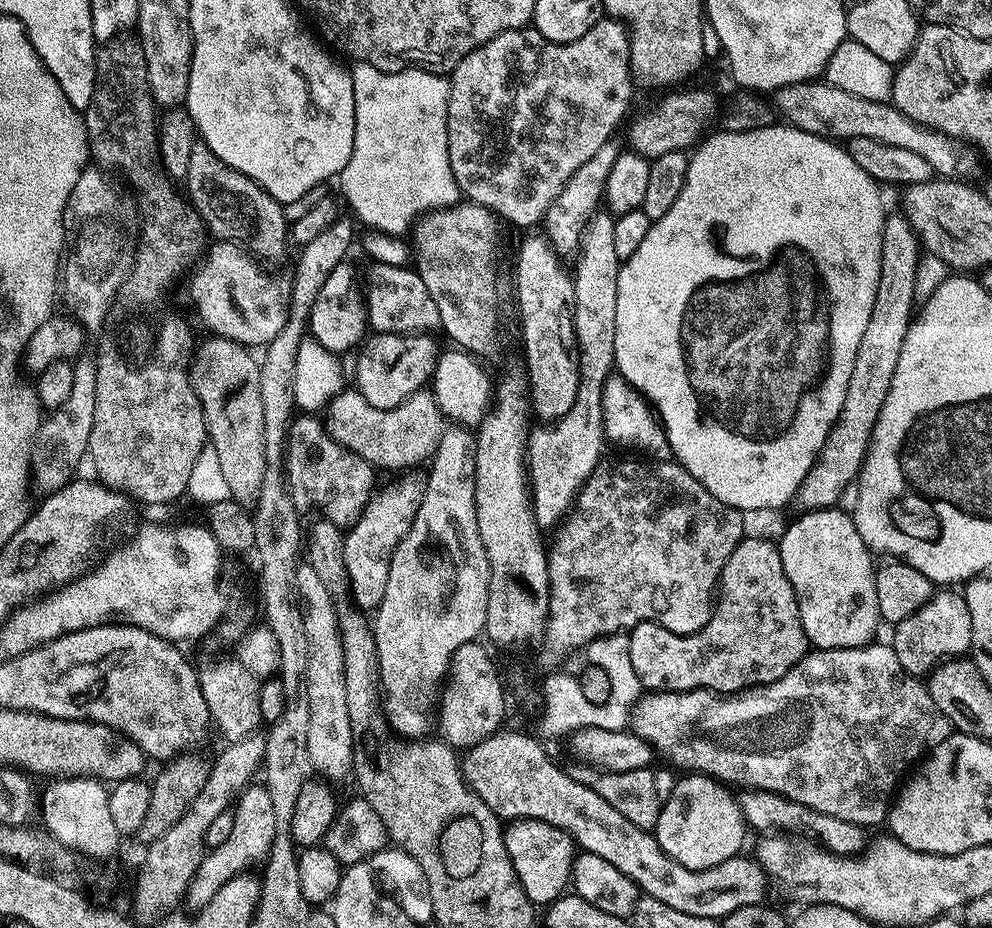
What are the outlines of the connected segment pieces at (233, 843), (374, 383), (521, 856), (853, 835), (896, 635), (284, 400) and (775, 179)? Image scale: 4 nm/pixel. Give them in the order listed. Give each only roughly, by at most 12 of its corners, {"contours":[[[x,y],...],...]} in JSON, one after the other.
{"contours":[[[260,782],[235,801],[234,827],[188,883],[187,903],[209,904],[275,836],[273,799]],[[376,332],[355,387],[393,408],[431,381],[442,351],[428,332]],[[514,820],[504,845],[533,905],[565,895],[574,841],[541,820]],[[761,788],[738,799],[749,829],[809,832],[827,851],[863,853],[865,829]],[[933,591],[892,629],[902,670],[924,678],[972,646],[970,606]],[[337,218],[299,249],[288,317],[259,361],[267,467],[284,468],[298,346],[352,244]],[[716,130],[620,265],[615,371],[745,514],[874,310],[847,147]]]}

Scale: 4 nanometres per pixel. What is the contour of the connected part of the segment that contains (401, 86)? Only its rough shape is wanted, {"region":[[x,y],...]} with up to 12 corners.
{"region":[[350,71],[338,177],[365,229],[403,237],[462,200],[449,79]]}

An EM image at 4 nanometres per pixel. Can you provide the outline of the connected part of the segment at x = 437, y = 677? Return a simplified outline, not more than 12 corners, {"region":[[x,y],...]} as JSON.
{"region":[[445,427],[371,621],[389,729],[486,626],[476,437]]}

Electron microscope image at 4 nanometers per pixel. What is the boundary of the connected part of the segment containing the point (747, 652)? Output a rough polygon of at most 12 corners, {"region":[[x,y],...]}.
{"region":[[745,535],[710,622],[627,633],[641,686],[735,694],[810,651],[775,539]]}

